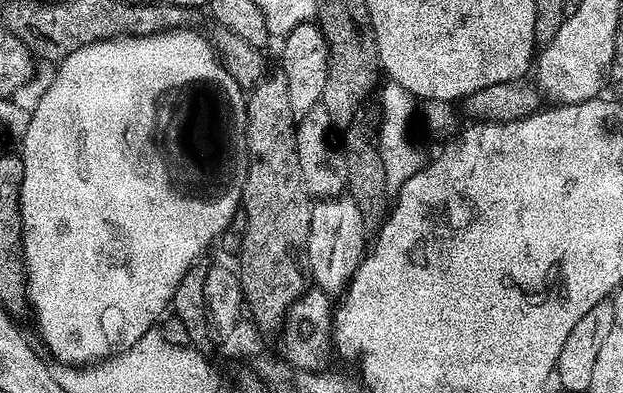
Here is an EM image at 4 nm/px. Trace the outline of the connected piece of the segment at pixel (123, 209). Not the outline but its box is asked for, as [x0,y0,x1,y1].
[19,27,247,367]

